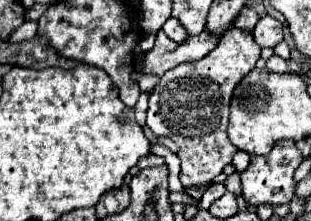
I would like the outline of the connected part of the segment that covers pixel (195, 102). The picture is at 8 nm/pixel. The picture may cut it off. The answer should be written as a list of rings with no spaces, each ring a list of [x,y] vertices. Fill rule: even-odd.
[[[229,28],[215,50],[211,50],[205,58],[197,62],[187,62],[171,68],[165,72],[159,80],[159,84],[153,88],[149,98],[149,110],[147,110],[147,126],[157,136],[169,136],[179,146],[179,160],[181,160],[181,184],[185,188],[203,188],[207,186],[215,176],[223,172],[223,168],[233,160],[237,148],[227,138],[227,122],[229,122],[229,102],[233,96],[235,86],[255,68],[255,62],[261,56],[261,46],[255,44],[253,36],[239,28]]]

